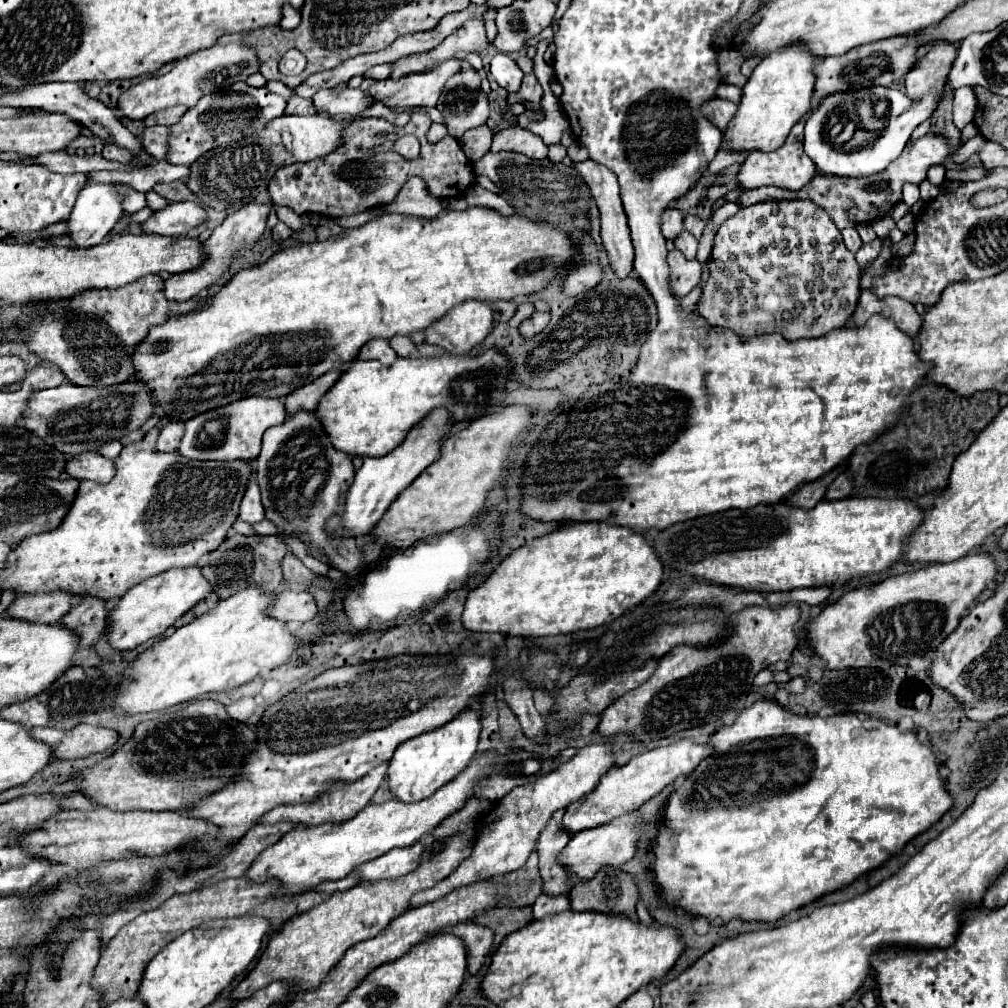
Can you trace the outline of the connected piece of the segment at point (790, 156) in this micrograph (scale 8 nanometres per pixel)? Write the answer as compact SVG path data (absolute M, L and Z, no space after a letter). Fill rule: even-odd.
M801 120L791 128L791 134L787 136L787 142L781 148L773 152L753 150L747 154L739 170L739 186L745 190L759 188L759 186L779 186L787 190L801 190L803 186L807 186L807 182L811 182L813 176L815 176L815 164L803 152L803 120Z

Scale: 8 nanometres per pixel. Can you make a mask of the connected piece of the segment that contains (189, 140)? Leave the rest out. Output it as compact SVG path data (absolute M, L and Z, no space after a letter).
M237 82L231 88L215 94L207 94L207 98L201 98L193 108L183 114L177 124L171 126L167 162L189 166L207 150L213 150L217 146L229 146L231 142L237 142L247 134L263 130L267 122L285 114L285 106L287 100L279 94L273 94L267 88L253 88L245 82Z

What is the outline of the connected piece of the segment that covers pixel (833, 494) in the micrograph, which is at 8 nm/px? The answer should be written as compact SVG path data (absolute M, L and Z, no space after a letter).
M839 474L839 478L835 478L835 482L831 482L831 486L827 488L825 500L843 500L851 494L851 476Z

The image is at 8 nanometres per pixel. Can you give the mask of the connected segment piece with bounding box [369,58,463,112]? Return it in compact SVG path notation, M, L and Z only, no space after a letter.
M449 58L431 72L409 74L399 82L381 80L375 88L369 90L369 94L395 112L401 112L409 106L435 106L447 78L459 72L461 62L461 58Z

